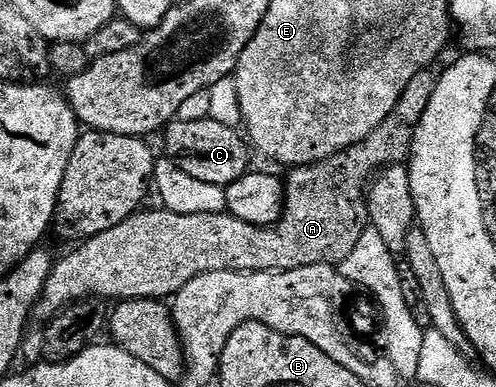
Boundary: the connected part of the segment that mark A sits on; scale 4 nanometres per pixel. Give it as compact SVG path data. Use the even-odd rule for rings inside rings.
M427 70L416 74L400 94L392 114L372 130L360 142L340 150L327 160L317 160L314 164L300 164L289 169L290 177L285 177L285 203L282 216L273 227L250 225L230 215L229 212L213 212L212 214L176 214L165 210L134 212L120 226L112 226L112 230L104 230L104 234L96 234L83 239L75 252L70 252L62 261L51 267L42 295L34 306L33 315L49 322L58 313L72 304L97 298L99 301L121 302L123 300L161 300L172 298L192 278L201 272L219 272L220 270L236 270L237 272L283 272L296 270L304 266L317 264L341 265L356 242L360 242L360 234L368 227L366 211L366 194L372 177L389 168L392 164L402 164L410 155L410 147L414 145L414 129L422 120L424 110L434 93L436 76Z

